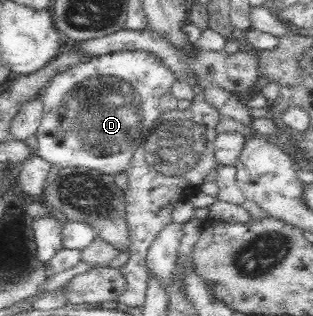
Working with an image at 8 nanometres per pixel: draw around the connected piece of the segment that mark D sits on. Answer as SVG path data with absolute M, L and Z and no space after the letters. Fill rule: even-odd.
M118 51L80 63L57 74L42 95L42 119L36 133L39 156L53 167L93 168L107 175L124 171L163 111L160 100L169 93L175 74L146 51Z

